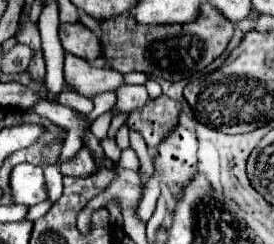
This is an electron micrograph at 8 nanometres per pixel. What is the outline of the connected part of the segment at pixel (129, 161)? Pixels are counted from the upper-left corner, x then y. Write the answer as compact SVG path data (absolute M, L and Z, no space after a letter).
M129 147L121 153L121 161L117 163L119 167L125 167L125 169L133 169L133 171L139 171L139 159L135 155L135 151Z

